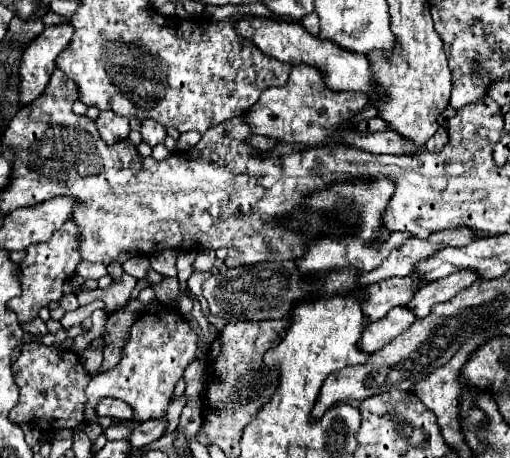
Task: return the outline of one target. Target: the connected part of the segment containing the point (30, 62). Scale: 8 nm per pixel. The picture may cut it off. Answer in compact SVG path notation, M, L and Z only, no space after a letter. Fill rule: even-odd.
M59 23L59 25L49 25L43 29L39 37L35 37L23 53L21 67L19 67L19 77L21 77L21 105L31 103L37 99L43 89L49 83L49 77L55 69L55 59L57 55L71 43L75 29L71 23Z

